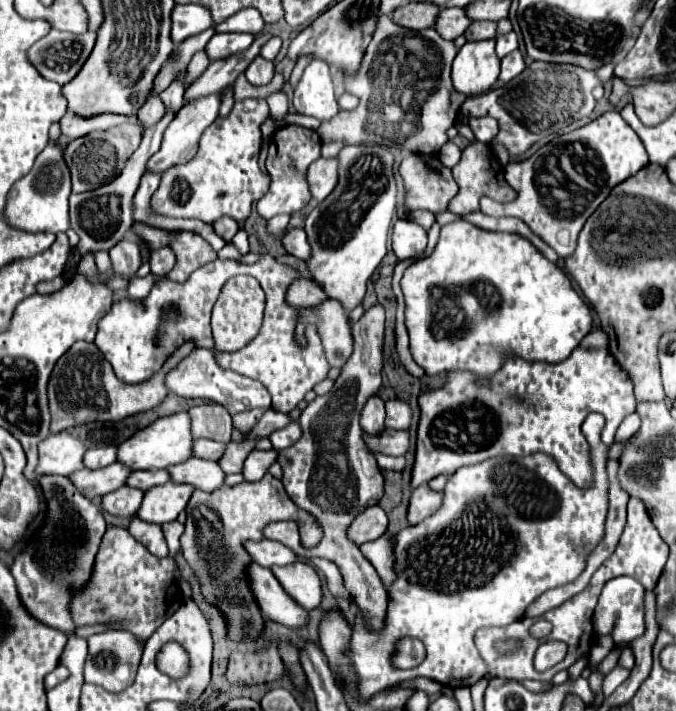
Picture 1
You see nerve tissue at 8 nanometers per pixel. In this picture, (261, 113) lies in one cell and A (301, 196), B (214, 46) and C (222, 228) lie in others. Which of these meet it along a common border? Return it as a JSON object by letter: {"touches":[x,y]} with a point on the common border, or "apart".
{"A":{"touches":[267,188]},"B":"apart","C":{"touches":[228,216]}}

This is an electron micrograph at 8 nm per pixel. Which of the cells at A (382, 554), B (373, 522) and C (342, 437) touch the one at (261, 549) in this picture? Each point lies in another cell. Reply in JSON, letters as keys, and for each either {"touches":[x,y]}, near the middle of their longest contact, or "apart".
{"A":"apart","B":"apart","C":{"touches":[283,544]}}

